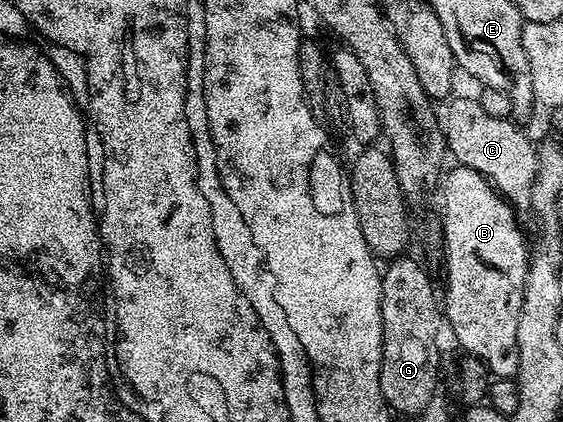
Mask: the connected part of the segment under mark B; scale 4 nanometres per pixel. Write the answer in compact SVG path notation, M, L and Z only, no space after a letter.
M455 164L454 170L447 172L444 177L442 189L442 225L440 232L444 242L444 254L446 253L446 293L444 289L444 317L448 322L448 329L454 332L454 337L463 345L465 352L469 356L480 359L486 365L487 370L495 378L509 377L517 378L518 368L520 367L520 355L516 347L516 319L520 315L522 306L522 296L524 295L524 283L526 282L526 270L530 267L530 258L528 256L528 245L526 249L526 237L522 234L522 229L518 226L518 217L516 209L511 205L501 193L482 174L469 169L467 166Z

